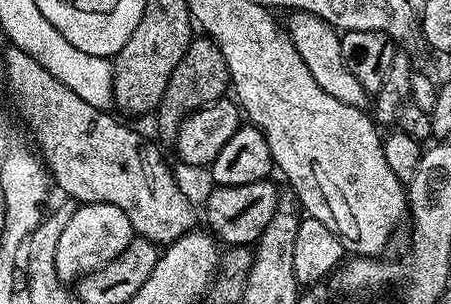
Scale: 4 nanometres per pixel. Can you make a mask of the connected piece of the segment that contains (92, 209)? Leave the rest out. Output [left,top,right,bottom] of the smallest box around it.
[57,203,136,285]

